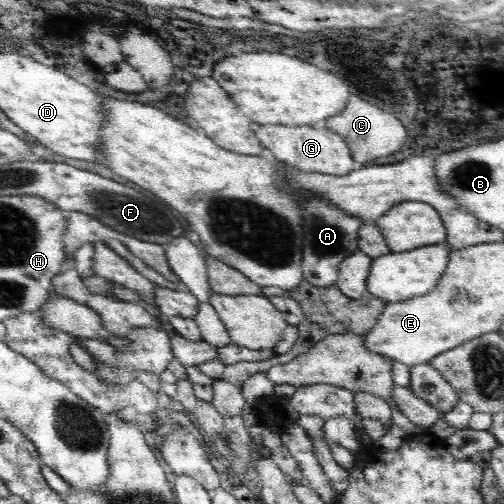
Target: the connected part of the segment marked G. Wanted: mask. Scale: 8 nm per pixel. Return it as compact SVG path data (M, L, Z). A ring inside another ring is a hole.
M260 125L255 135L265 149L271 150L277 160L300 170L337 177L343 177L354 170L352 168L354 160L347 142L324 125Z

